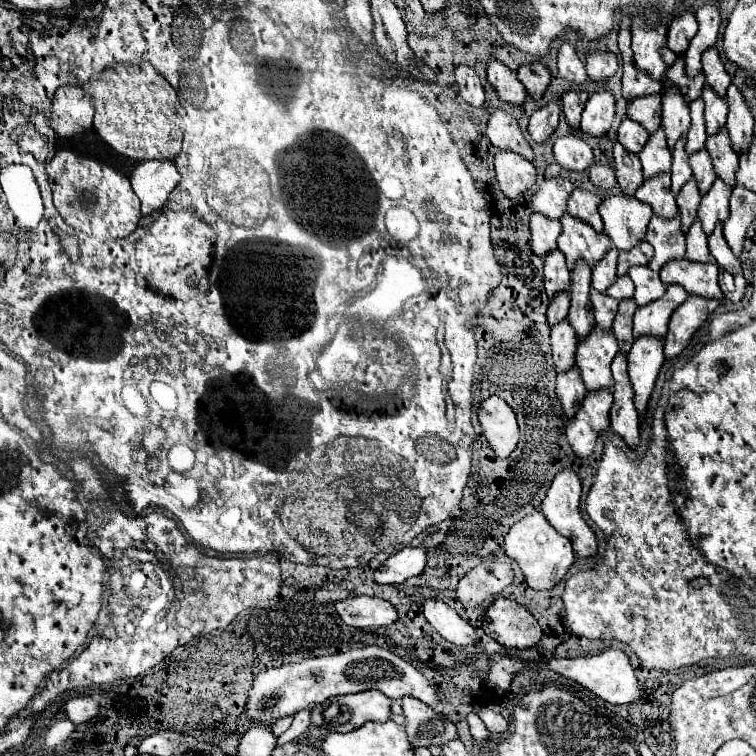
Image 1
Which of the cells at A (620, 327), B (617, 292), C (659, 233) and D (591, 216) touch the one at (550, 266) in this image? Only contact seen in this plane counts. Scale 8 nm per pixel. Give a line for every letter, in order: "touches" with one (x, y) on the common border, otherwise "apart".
A: apart
B: apart
C: apart
D: apart

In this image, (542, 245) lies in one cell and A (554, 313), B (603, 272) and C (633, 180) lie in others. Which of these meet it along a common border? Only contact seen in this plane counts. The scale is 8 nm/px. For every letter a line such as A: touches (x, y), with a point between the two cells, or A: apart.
A: apart
B: apart
C: apart

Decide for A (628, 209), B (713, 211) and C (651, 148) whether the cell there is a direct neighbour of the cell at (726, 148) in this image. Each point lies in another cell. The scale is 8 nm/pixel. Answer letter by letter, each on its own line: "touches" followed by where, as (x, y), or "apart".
A: apart
B: touches (724, 181)
C: apart

